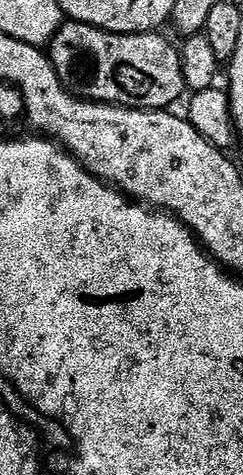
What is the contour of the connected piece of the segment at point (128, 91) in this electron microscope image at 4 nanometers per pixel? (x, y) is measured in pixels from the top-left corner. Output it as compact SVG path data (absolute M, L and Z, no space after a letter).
M65 21L48 44L46 54L52 60L58 77L73 95L91 99L94 103L115 103L118 107L158 111L171 108L171 103L178 102L180 94L186 91L177 44L167 43L162 36L150 31L143 31L140 35L110 33L94 25Z

